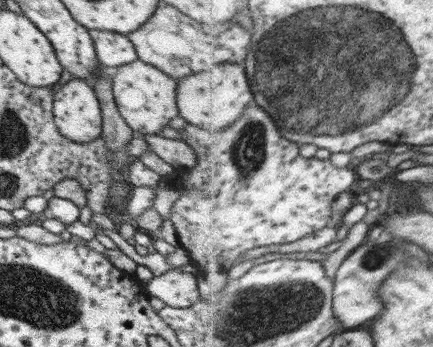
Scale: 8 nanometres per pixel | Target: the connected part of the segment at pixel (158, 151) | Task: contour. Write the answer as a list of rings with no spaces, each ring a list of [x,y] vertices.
[[[133,133],[133,137],[143,137],[151,151],[161,160],[175,168],[191,168],[195,166],[195,153],[183,140],[172,135],[171,137],[155,134]]]

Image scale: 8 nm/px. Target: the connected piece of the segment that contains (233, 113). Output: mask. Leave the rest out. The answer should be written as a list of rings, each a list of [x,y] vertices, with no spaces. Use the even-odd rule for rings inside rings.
[[[225,63],[219,68],[221,70],[207,68],[205,72],[197,72],[179,80],[175,100],[177,100],[179,116],[186,123],[203,130],[205,126],[209,126],[209,130],[225,130],[241,119],[247,106],[253,102],[255,96],[247,78],[247,64]]]

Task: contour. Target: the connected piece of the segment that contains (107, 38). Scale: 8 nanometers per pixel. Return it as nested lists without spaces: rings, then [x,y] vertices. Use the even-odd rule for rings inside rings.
[[[95,29],[88,33],[97,61],[104,66],[117,67],[136,60],[133,46],[125,35]]]

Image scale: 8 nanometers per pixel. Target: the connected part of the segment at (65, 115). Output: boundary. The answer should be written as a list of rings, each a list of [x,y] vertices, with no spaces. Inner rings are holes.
[[[79,78],[65,82],[53,94],[52,124],[71,142],[87,144],[100,136],[102,119],[91,83]]]

